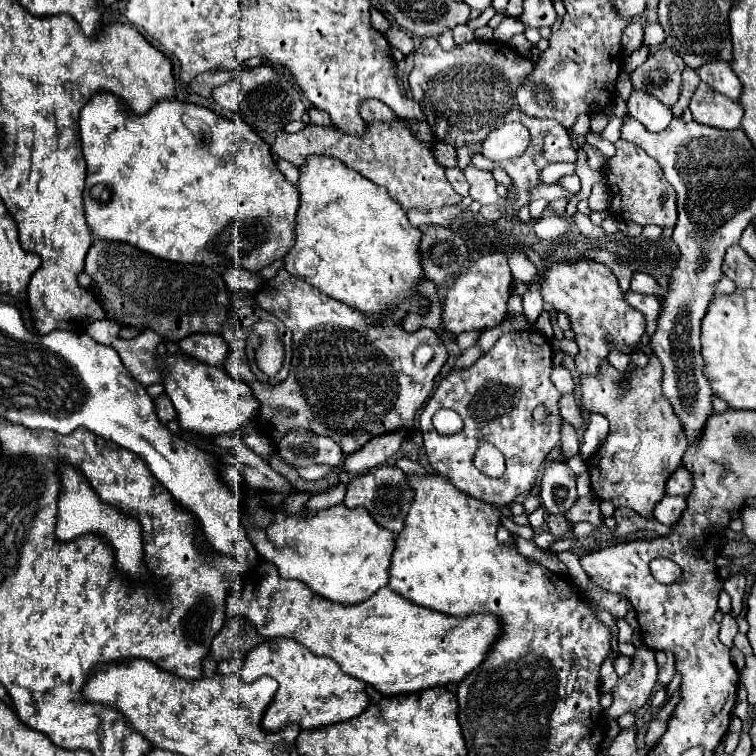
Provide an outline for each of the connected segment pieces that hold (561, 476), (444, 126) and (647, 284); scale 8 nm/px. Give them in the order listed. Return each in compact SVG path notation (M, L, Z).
M554 461L546 465L540 499L542 507L550 515L566 515L566 511L576 503L576 475L567 463Z
M426 37L414 53L410 87L414 101L420 103L426 121L438 141L460 149L480 143L490 129L506 121L522 121L516 103L520 81L534 69L534 61L516 53L508 43L472 41L444 51L434 37Z
M642 272L633 274L630 289L634 292L655 296L663 296L669 291L668 286L659 286L654 277Z

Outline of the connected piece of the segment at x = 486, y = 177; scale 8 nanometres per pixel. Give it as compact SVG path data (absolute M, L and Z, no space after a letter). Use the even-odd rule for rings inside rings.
M468 165L464 169L464 175L466 175L466 181L470 183L470 197L474 201L478 201L482 205L488 205L488 203L496 205L502 211L506 199L496 195L496 181L490 171L482 171L482 169Z

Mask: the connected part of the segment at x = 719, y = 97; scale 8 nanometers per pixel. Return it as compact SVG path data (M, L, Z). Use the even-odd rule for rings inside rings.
M704 83L694 91L690 111L698 123L718 129L738 129L742 121L742 107Z

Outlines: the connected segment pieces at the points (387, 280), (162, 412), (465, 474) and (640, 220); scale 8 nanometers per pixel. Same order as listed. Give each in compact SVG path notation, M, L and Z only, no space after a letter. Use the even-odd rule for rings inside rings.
M310 155L306 157L306 163L300 165L300 179L298 179L298 191L300 191L300 209L296 213L296 245L290 249L288 253L288 259L284 257L284 269L288 273L292 273L294 277L300 277L304 279L306 283L314 285L318 291L354 307L354 309L360 309L362 313L366 313L368 317L368 323L378 323L382 321L382 315L390 309L394 309L400 301L406 301L410 295L418 295L416 293L416 283L422 281L422 269L420 269L420 253L418 253L418 243L420 243L420 231L418 227L410 225L408 219L406 219L406 213L404 209L400 207L400 203L396 203L388 193L386 189L380 189L378 185L372 185L372 181L364 179L360 173L348 169L344 163L340 163L338 159L334 157L328 157L328 155Z
M160 395L154 399L154 405L156 405L156 413L160 417L160 421L168 423L170 419L176 417L176 411L174 411L174 405L170 403L170 399L166 395Z
M510 331L504 333L494 347L482 355L470 369L452 369L444 381L440 381L434 395L428 399L420 427L424 435L424 449L430 467L446 475L454 487L486 501L496 507L512 505L518 495L528 493L538 479L542 463L554 447L560 447L562 417L560 417L560 391L554 387L552 379L552 347L542 333L532 331ZM536 405L546 405L550 417L546 423L538 425L532 419ZM438 409L454 409L462 421L464 429L450 437L440 437L432 427L432 415ZM480 443L492 443L502 451L506 459L506 471L500 479L492 479L474 467L474 455Z
M618 139L616 141L616 155L608 159L604 173L612 183L608 183L612 191L610 211L624 219L634 221L638 225L658 225L658 227L674 227L676 225L676 193L672 187L668 187L668 181L664 181L664 175L660 173L660 167L648 153L634 145L632 141Z

